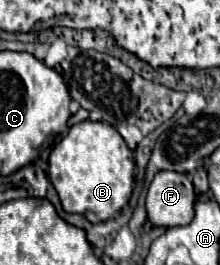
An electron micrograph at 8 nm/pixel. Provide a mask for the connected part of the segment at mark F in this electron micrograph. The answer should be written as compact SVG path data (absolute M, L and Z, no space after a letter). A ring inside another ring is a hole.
M159 171L149 185L145 207L153 225L187 225L193 219L195 207L193 181L185 173Z

